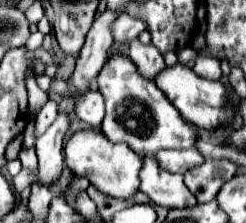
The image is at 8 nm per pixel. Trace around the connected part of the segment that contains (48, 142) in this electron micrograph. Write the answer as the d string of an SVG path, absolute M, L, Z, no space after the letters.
M58 114L54 124L36 140L36 154L38 154L38 184L50 188L64 170L64 136L68 130L68 116Z

